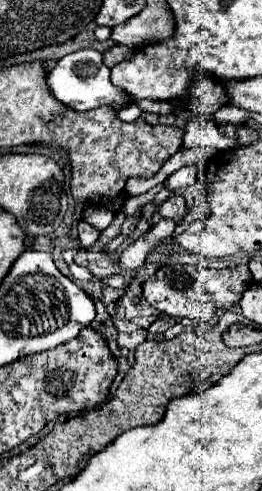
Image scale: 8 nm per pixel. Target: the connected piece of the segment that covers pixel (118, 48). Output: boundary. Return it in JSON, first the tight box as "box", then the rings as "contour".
{"box":[104,45,132,69],"contour":[[[114,45],[112,49],[108,49],[106,53],[104,53],[104,63],[112,69],[116,63],[120,63],[122,59],[126,59],[126,57],[130,57],[132,55],[132,51],[128,49],[128,47],[124,47],[124,45]]]}

